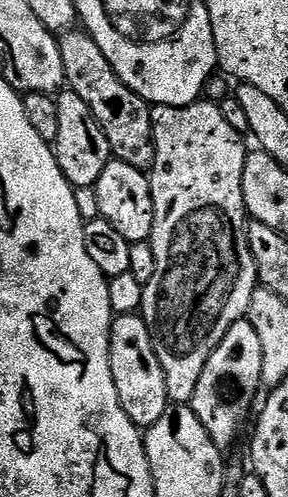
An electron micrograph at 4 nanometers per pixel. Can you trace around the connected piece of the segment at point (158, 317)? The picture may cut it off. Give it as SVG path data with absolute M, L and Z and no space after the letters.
M199 99L192 102L191 105L181 105L180 107L159 105L153 110L152 116L154 119L154 166L148 170L148 176L156 223L150 232L149 242L156 255L156 271L152 274L150 282L144 286L140 316L146 320L146 326L152 335L152 347L156 351L156 359L160 359L160 367L164 367L167 398L175 405L184 405L190 402L192 395L196 395L196 383L200 383L204 363L208 363L208 359L212 355L212 351L216 351L220 339L224 339L224 335L228 335L228 327L232 327L232 323L243 320L247 316L252 297L260 287L258 268L252 259L252 251L246 234L248 214L242 190L244 163L248 149L247 146L241 145L241 141L244 141L243 134L236 132L224 120L221 104L213 101Z

